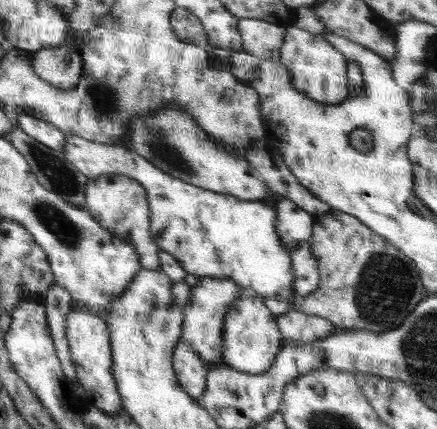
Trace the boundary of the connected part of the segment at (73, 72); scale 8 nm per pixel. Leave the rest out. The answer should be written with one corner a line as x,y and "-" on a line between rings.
56,46
34,52
35,72
56,87
73,90
84,73
84,61
71,47

